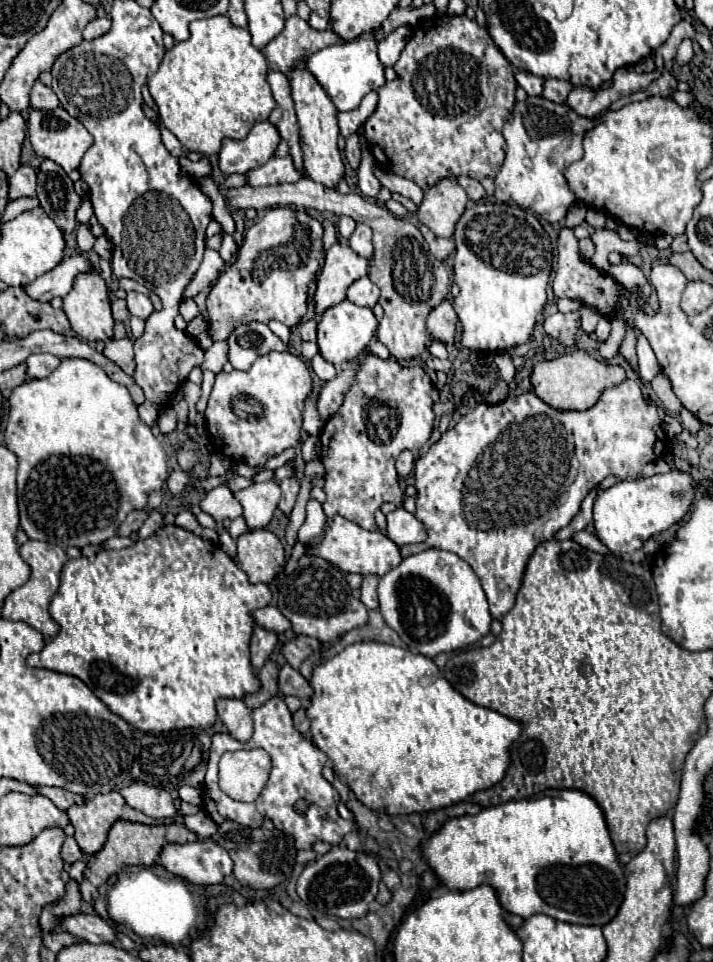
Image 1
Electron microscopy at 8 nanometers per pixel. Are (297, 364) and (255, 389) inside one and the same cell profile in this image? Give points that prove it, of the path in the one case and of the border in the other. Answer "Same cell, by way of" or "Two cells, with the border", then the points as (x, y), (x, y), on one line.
Same cell, by way of (268, 383)

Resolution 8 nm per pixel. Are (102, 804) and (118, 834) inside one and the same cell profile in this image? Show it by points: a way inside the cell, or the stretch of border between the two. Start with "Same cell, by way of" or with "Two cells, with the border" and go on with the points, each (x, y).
Two cells, with the border (87, 857), (93, 856), (103, 848), (111, 825), (119, 819), (145, 823), (146, 825), (184, 824)

